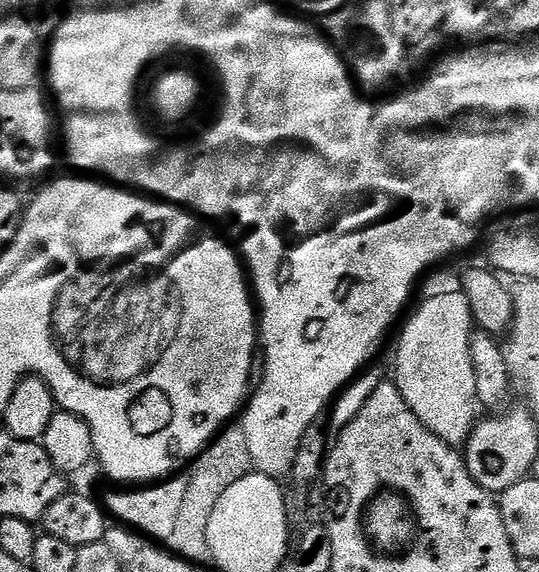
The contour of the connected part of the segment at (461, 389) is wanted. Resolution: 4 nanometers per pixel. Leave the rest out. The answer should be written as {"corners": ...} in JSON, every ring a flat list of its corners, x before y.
{"corners":[[463,291,440,292,432,296,412,317,403,321,400,332,400,345,396,348,396,389,402,394,406,406,442,442,460,446,467,441,469,434,478,423,476,398,476,361,472,359,472,333,474,321,470,302]]}

